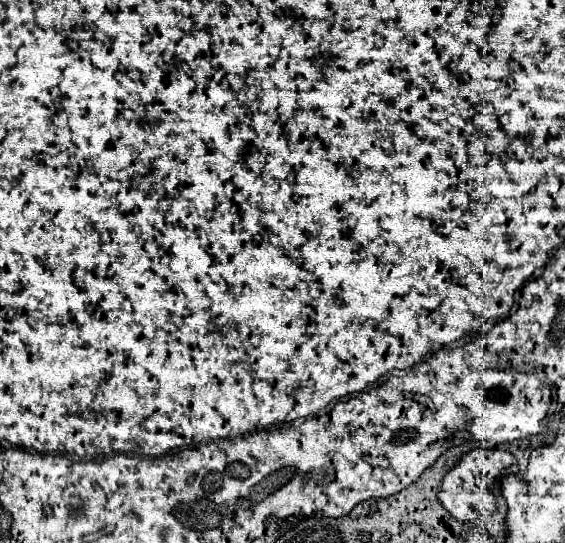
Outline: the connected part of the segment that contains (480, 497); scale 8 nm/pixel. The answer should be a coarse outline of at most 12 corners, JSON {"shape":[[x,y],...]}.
{"shape":[[473,449],[443,477],[439,501],[457,521],[489,519],[493,483],[517,459]]}

